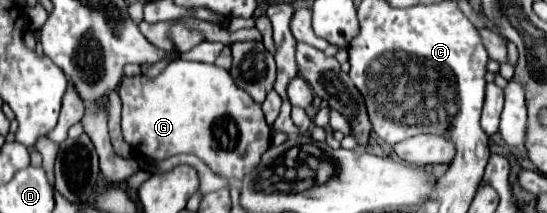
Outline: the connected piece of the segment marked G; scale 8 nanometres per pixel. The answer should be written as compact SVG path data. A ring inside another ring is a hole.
M176 59L156 77L124 77L120 99L124 141L152 161L192 153L216 175L242 181L270 147L272 129L262 117L260 105L234 85L226 69L216 65Z

